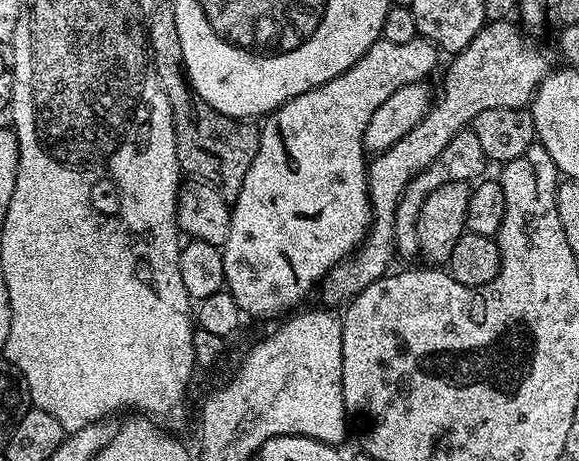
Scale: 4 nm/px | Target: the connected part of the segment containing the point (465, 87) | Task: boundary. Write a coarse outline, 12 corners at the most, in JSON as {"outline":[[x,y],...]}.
{"outline":[[518,23],[450,57],[425,118],[367,165],[371,226],[321,281],[346,305],[388,275],[397,202],[481,110],[527,108],[549,71]]}

